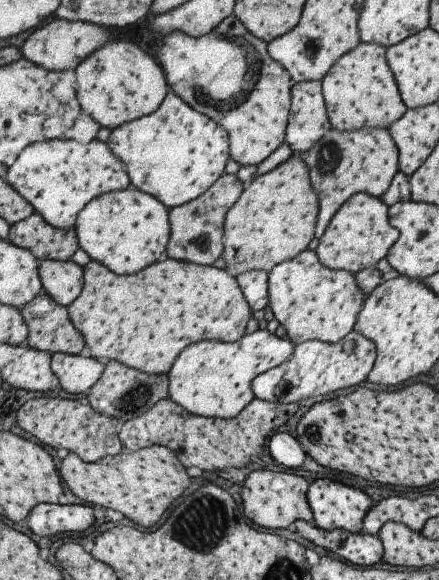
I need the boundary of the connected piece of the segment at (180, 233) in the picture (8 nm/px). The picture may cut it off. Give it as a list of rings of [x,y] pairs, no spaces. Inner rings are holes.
[[[224,173],[210,188],[193,201],[169,209],[171,235],[165,257],[189,261],[197,265],[212,265],[224,250],[225,216],[245,189],[237,175]]]

